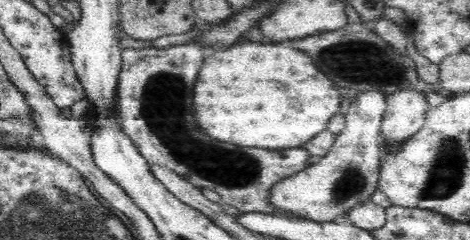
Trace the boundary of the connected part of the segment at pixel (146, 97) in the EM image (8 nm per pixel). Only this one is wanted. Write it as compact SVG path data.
M194 42L163 49L152 46L123 49L113 117L150 165L168 168L197 188L217 192L221 202L235 206L241 213L283 214L268 201L272 186L305 170L317 158L302 146L285 150L249 150L205 136L195 122L193 110L193 86L205 60L203 50L205 47Z

